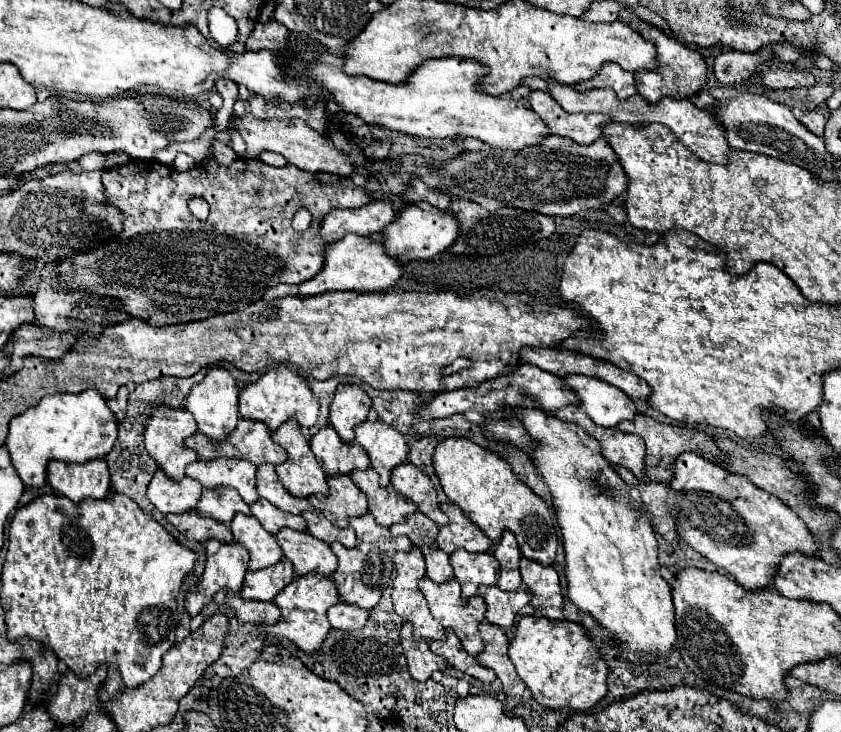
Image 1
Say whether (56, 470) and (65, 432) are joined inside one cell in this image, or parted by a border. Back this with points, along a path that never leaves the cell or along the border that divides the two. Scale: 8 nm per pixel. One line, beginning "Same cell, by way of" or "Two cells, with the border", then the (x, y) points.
Two cells, with the border (46, 482), (47, 465), (50, 460), (58, 459), (67, 463), (85, 463), (85, 461), (90, 461), (91, 459), (105, 458)

